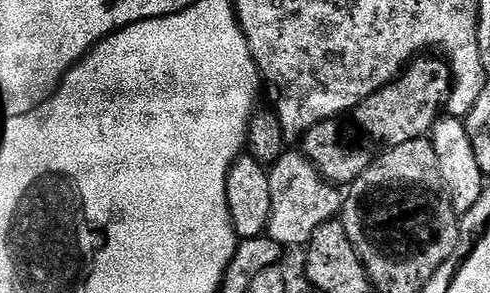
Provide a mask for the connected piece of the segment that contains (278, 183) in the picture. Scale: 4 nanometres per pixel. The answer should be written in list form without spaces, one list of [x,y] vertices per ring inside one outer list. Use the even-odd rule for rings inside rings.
[[[291,149],[284,150],[274,164],[269,167],[269,193],[271,194],[271,216],[267,222],[266,234],[273,241],[277,241],[284,249],[291,247],[302,248],[311,242],[313,233],[326,223],[332,222],[340,214],[344,196],[339,195],[340,188],[334,183],[327,182],[319,170],[311,163],[310,158],[306,154],[298,155]]]

